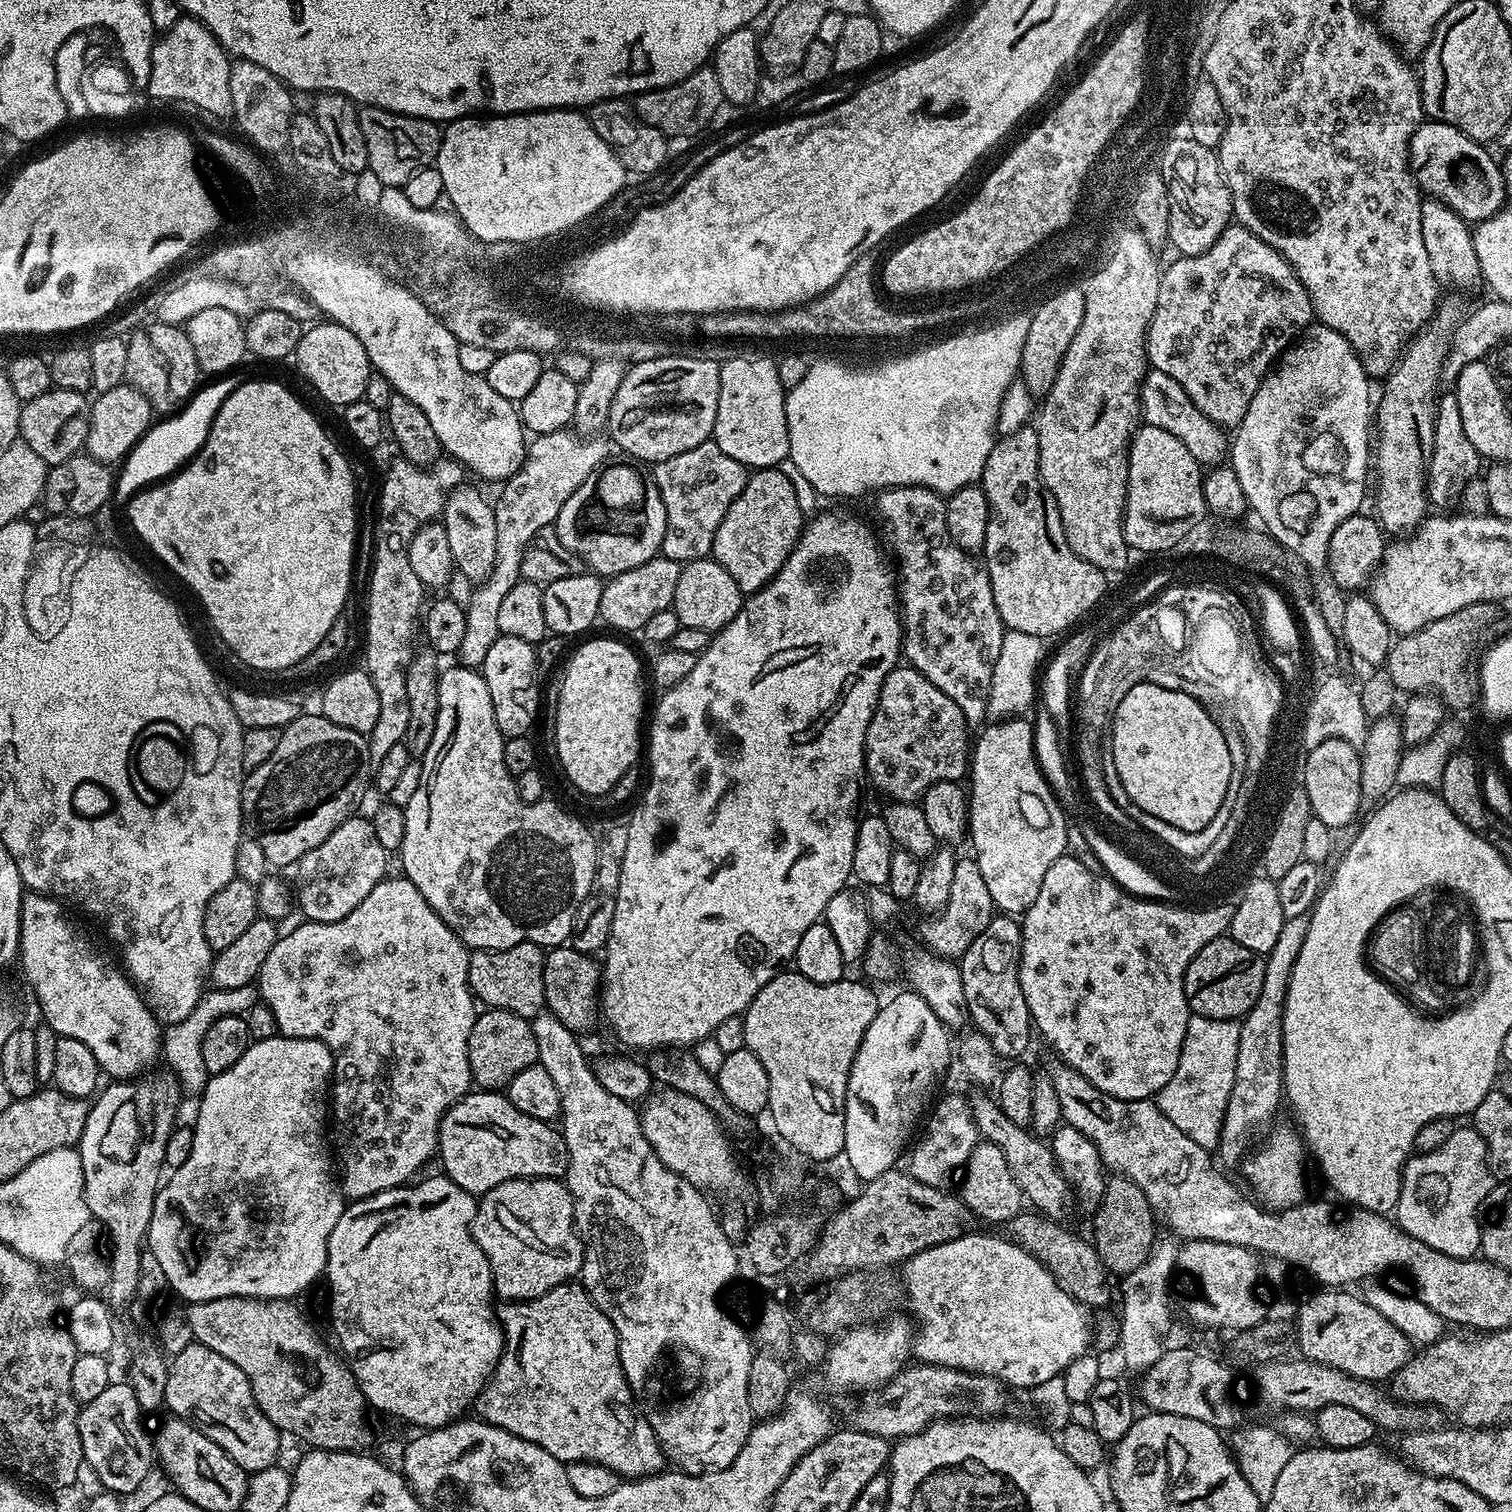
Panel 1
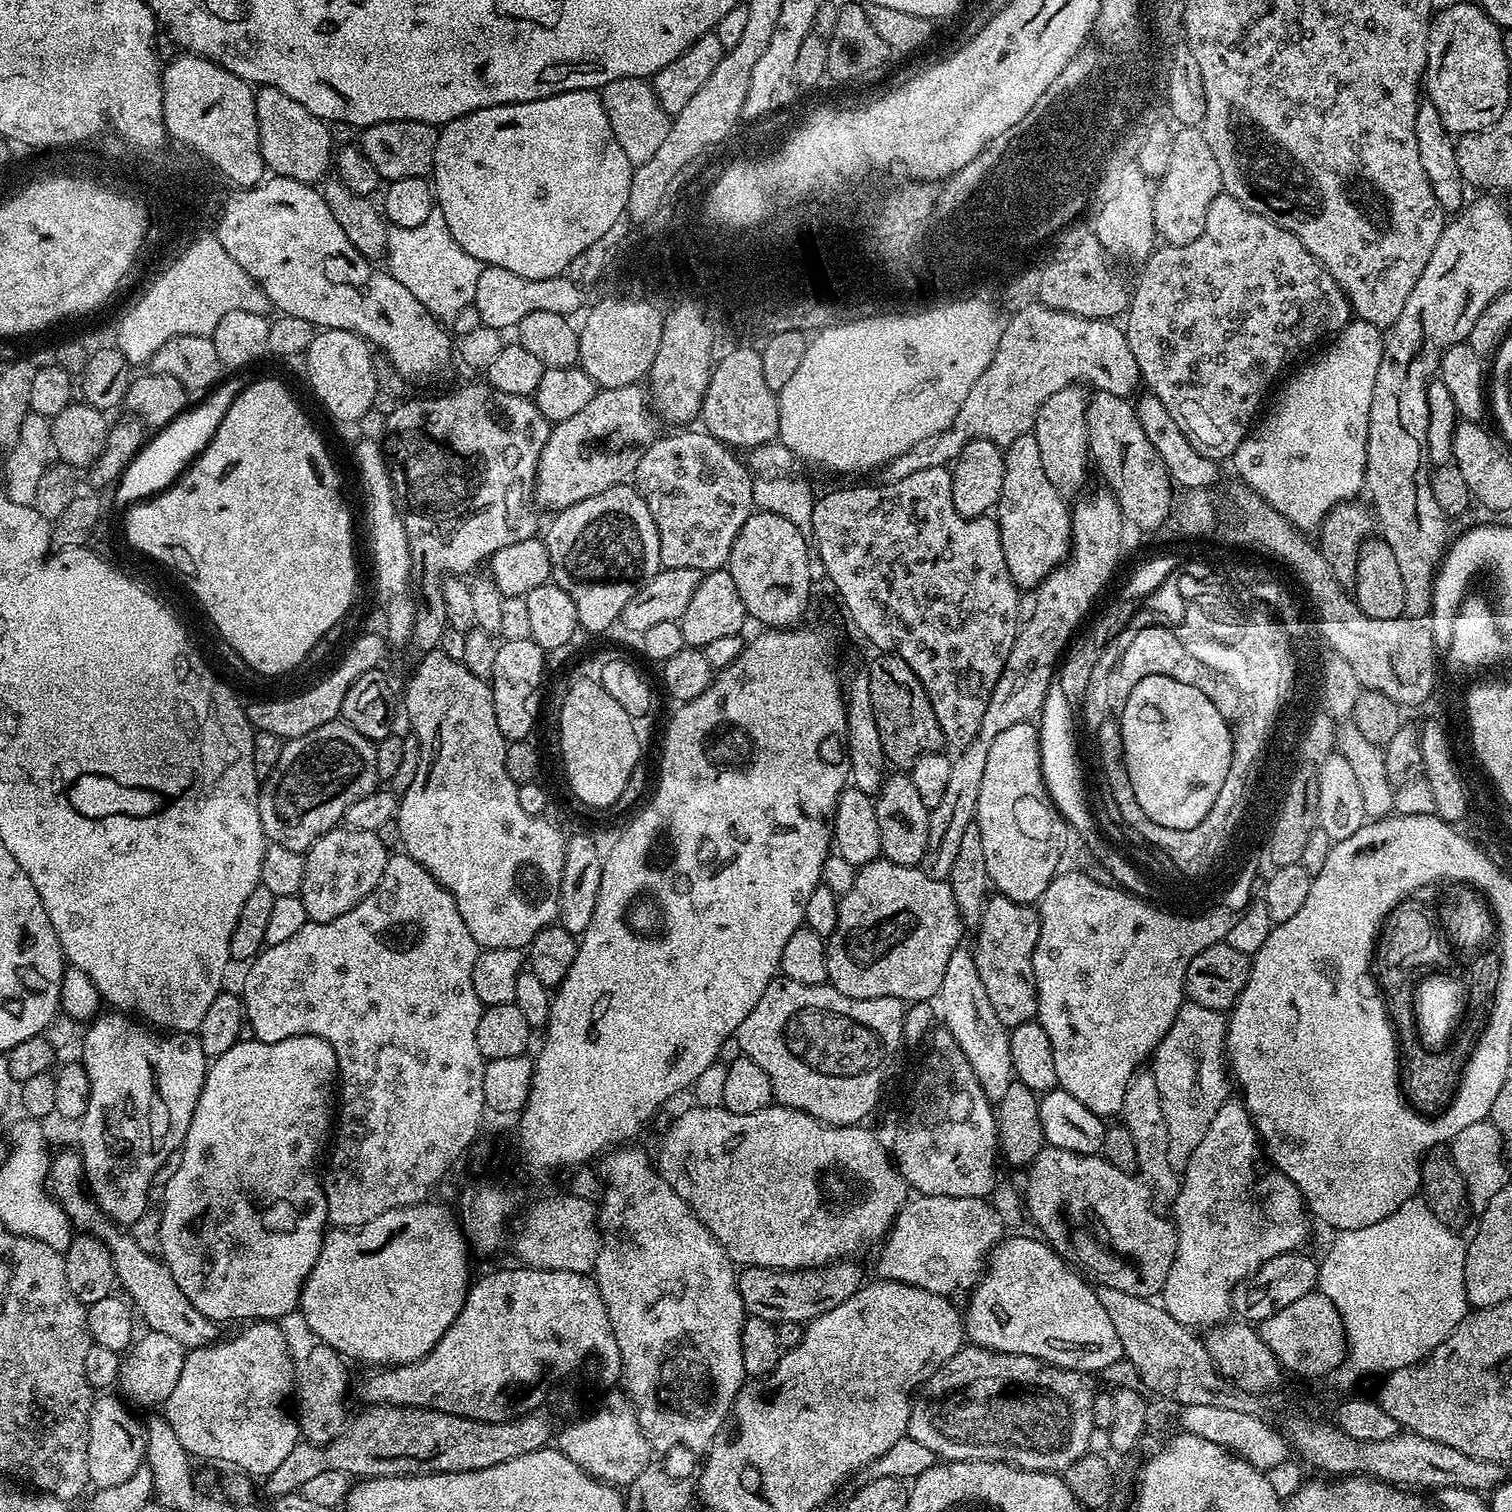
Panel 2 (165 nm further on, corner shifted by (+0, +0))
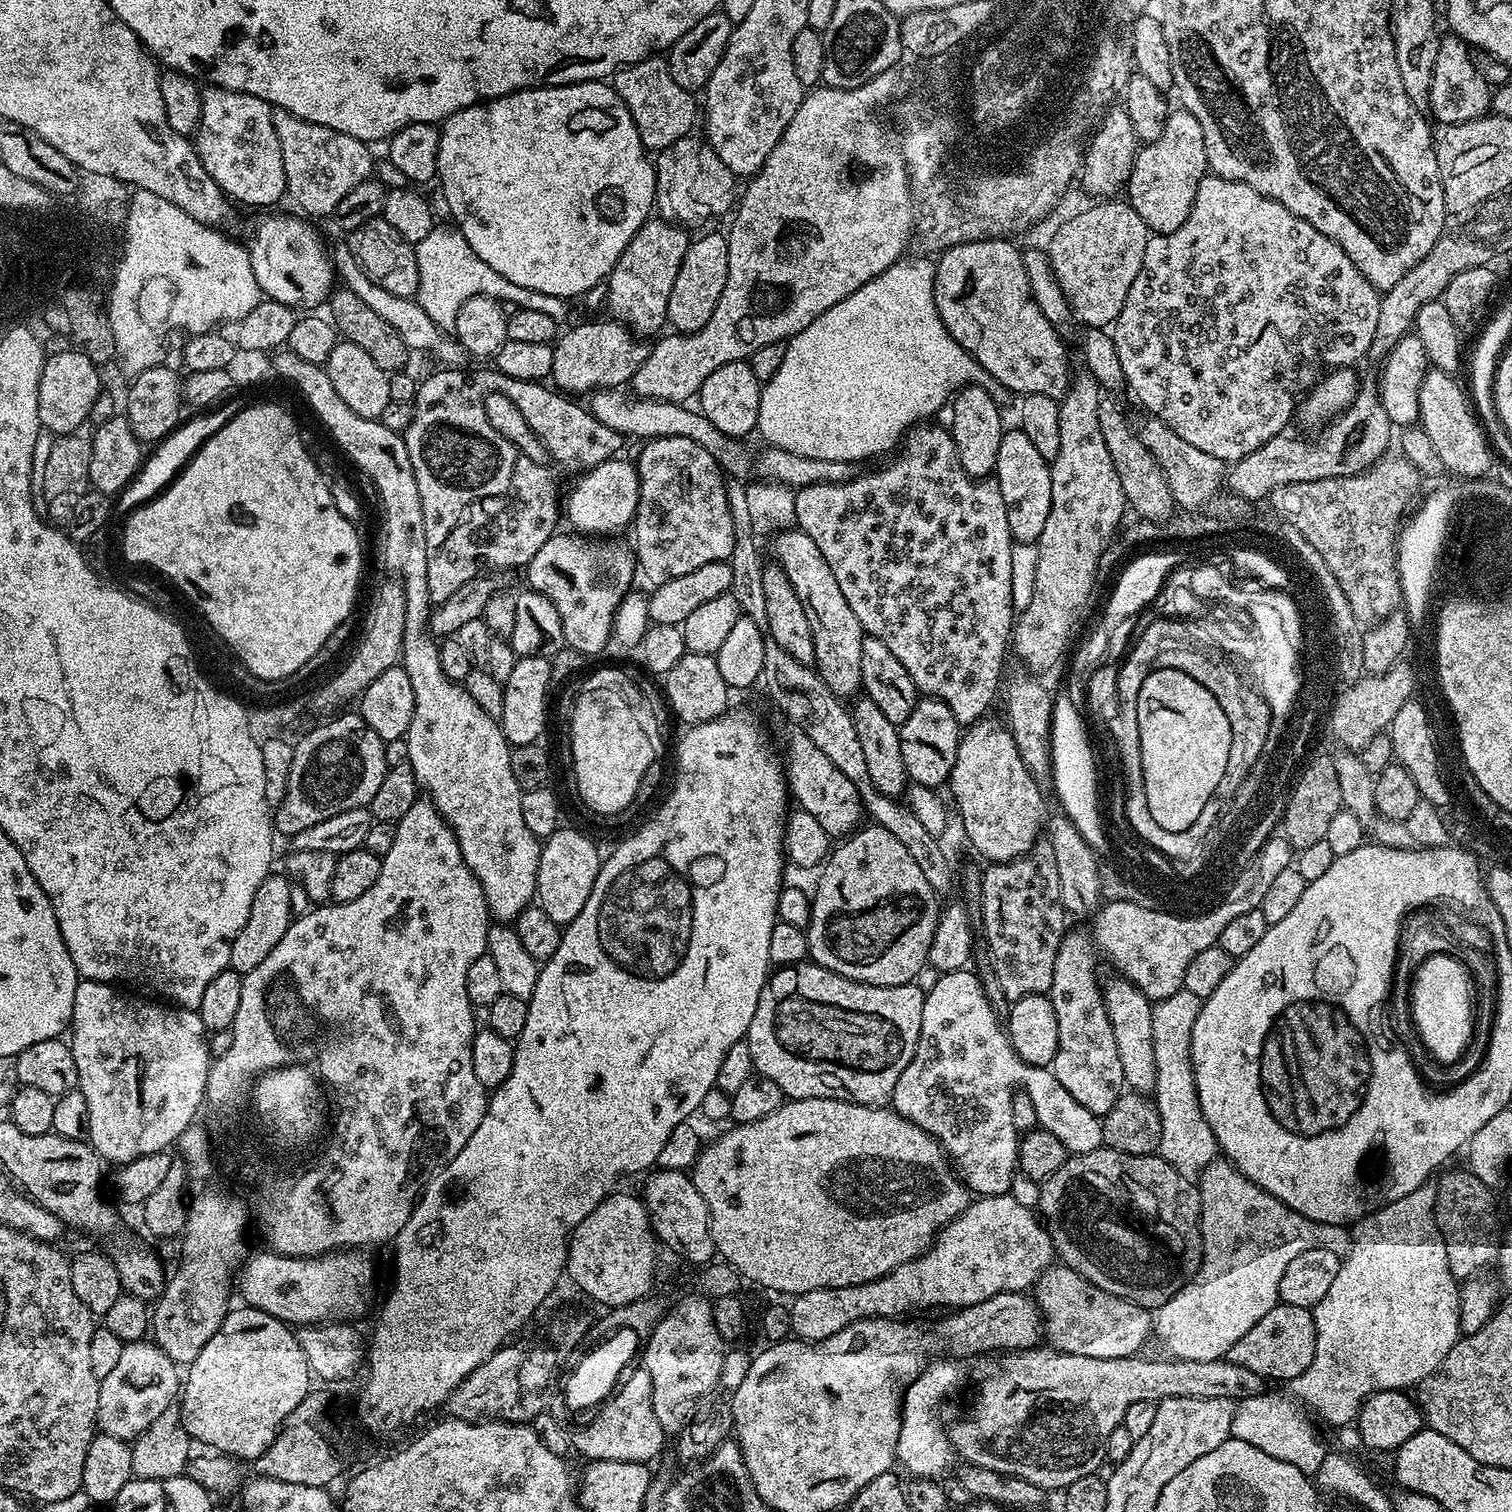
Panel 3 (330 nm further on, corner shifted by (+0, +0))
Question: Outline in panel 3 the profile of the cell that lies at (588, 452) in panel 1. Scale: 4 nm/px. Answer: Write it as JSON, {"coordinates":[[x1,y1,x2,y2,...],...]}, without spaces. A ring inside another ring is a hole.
{"coordinates":[[874,78,866,82,861,88,830,88,827,86,816,86,805,95,804,101,800,103,800,109,790,118,790,126,778,138,774,150,766,158,766,162,761,166,760,171,747,181,748,189,738,200,738,207,735,209,734,217,736,221,732,224,732,229,727,229,728,238,728,277,726,286,722,286,722,298,718,298,718,306,714,306,714,314,702,330,687,334,671,334,672,336,661,335,659,339,651,345,646,362,638,366,638,370,632,375,630,388,637,397,659,398,668,400,671,404,688,402,688,399,695,397,700,391,702,382,714,374,726,362,738,362,748,360,758,350,767,344,778,344,787,342,793,336,797,336,818,314,826,314,830,306,838,306,842,298,854,294,866,282,870,282,875,276,881,276,897,260,901,259,907,251,909,242,913,238,913,215,910,207,903,201,904,184,896,184,896,171,888,172,888,168,880,168,880,156,888,152,888,148,880,148,880,136,876,136,876,124,872,124,872,108,876,108,876,100,880,96,888,96,888,80,877,80]]}

